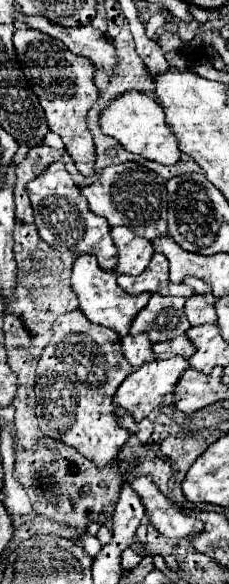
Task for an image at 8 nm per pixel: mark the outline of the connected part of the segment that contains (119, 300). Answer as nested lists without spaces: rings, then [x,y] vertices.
[[[91,254],[77,256],[77,260],[73,264],[73,272],[71,272],[71,288],[75,290],[75,294],[79,298],[79,308],[87,320],[101,324],[101,326],[107,326],[107,328],[113,328],[121,336],[129,334],[131,320],[137,316],[137,312],[141,308],[147,306],[149,296],[151,296],[147,292],[139,294],[139,296],[129,296],[127,292],[123,292],[117,284],[117,274],[103,270],[95,262],[95,256],[91,256]]]

